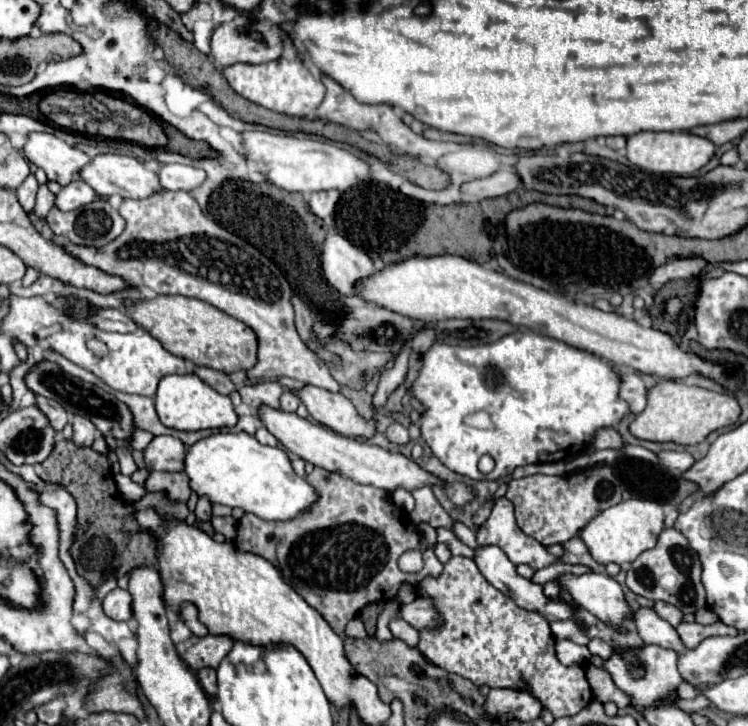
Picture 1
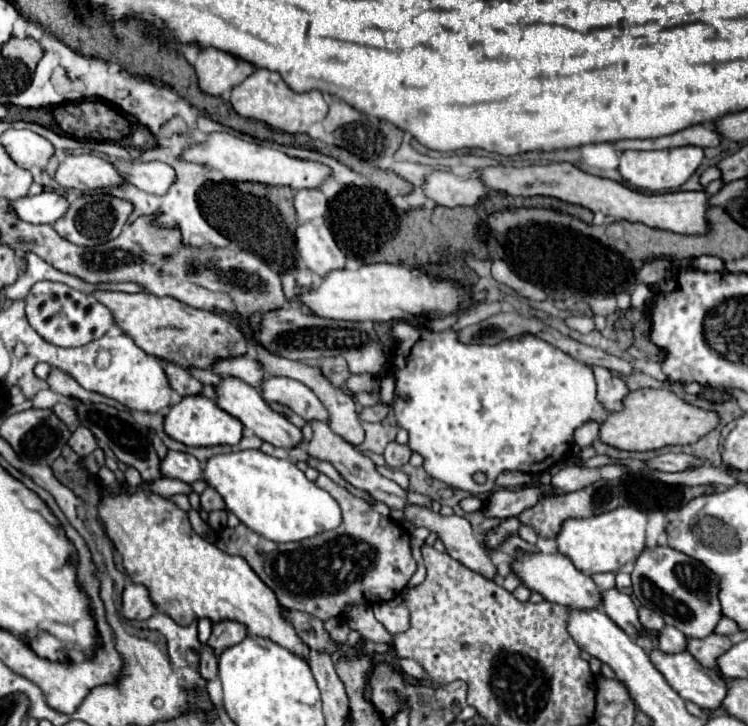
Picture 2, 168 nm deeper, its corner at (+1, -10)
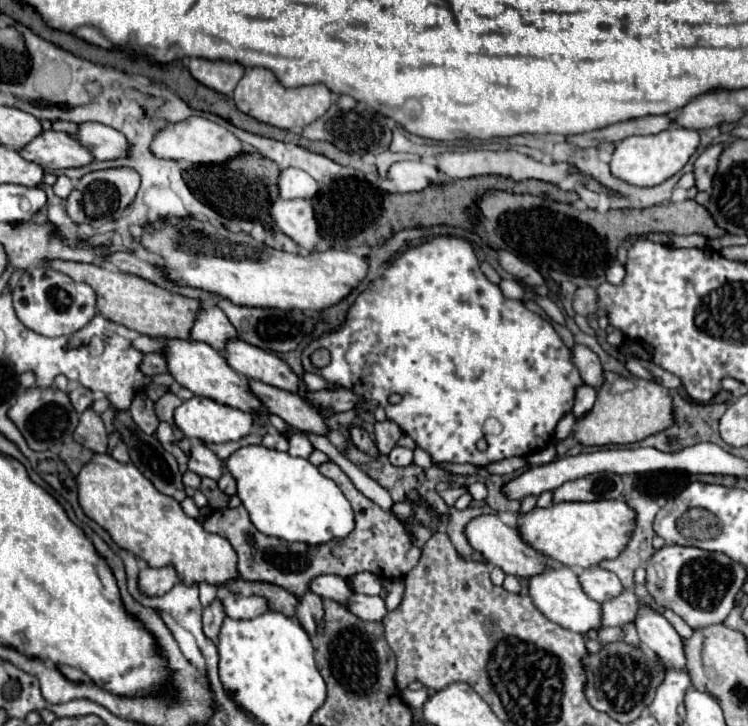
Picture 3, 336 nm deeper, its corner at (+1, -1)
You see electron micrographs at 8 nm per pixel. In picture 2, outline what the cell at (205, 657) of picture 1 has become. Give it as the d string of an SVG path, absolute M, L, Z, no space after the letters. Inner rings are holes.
M221 620L213 624L213 634L209 638L209 646L215 650L215 654L221 654L225 648L239 644L247 636L247 628L241 622L235 620Z

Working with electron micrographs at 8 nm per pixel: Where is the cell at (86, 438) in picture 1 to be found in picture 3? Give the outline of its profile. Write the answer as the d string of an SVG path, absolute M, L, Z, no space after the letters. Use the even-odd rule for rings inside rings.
M87 409L81 419L79 425L73 433L75 441L81 443L83 447L95 451L95 453L105 453L107 451L107 431L103 421L99 419L97 413L93 413L91 409Z

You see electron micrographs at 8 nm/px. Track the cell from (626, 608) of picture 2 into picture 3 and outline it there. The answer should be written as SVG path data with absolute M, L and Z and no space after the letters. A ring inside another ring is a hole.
M599 565L583 569L579 575L579 581L581 581L583 591L599 603L605 603L605 601L621 595L621 591L625 591L621 581L617 579L617 575L601 569Z

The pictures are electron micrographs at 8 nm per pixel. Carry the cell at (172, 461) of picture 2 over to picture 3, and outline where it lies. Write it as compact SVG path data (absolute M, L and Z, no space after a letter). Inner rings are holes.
M197 445L191 449L189 459L187 459L187 469L201 475L201 477L211 477L219 479L223 473L223 461L217 459L207 445Z

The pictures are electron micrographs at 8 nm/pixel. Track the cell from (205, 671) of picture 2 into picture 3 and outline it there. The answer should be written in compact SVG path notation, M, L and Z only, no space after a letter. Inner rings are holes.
M215 599L207 609L203 609L203 633L207 639L215 641L219 637L219 629L223 625L223 619L225 619L225 613L223 613L219 599Z

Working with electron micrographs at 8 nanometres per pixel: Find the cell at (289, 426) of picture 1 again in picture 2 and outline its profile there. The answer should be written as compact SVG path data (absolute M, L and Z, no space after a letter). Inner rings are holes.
M219 376L219 384L215 386L215 392L217 392L215 404L217 404L221 410L225 410L227 414L231 414L231 416L235 416L237 420L241 420L243 426L245 426L247 430L251 430L255 436L259 436L261 440L265 440L265 442L269 442L269 444L273 444L273 446L277 446L277 448L283 446L283 448L287 448L287 450L299 444L299 440L301 440L301 436L303 436L301 430L299 430L297 426L293 426L285 416L273 412L273 410L269 408L269 404L261 398L261 394L259 394L253 386L249 386L247 382L239 380L239 378L235 378L235 376Z

